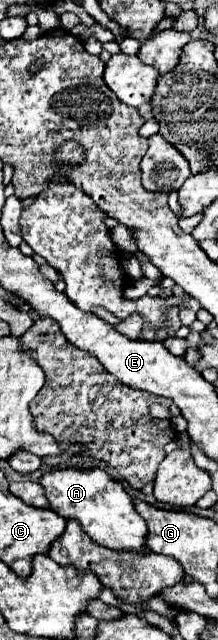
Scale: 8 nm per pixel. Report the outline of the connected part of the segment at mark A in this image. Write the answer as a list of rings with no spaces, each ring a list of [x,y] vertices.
[[[54,469],[44,473],[40,485],[46,491],[50,509],[64,519],[76,521],[82,531],[98,545],[114,551],[146,551],[146,521],[136,513],[132,497],[124,487],[108,477],[102,469],[78,471],[78,469]]]

